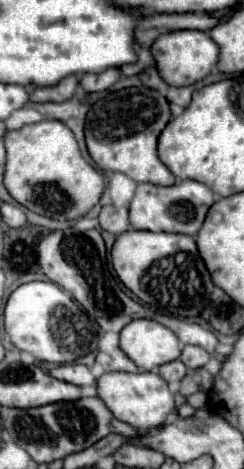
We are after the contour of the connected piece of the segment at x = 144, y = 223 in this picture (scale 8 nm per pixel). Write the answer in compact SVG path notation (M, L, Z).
M192 179L178 181L172 187L158 187L152 183L140 183L134 199L130 203L130 225L134 229L146 231L168 231L168 233L184 233L196 235L204 223L204 217L214 203L214 193L204 187L204 183L196 183Z

